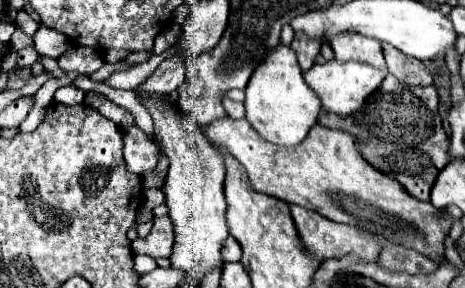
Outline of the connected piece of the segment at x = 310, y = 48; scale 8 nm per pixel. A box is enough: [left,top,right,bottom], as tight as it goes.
[291,34,321,70]

